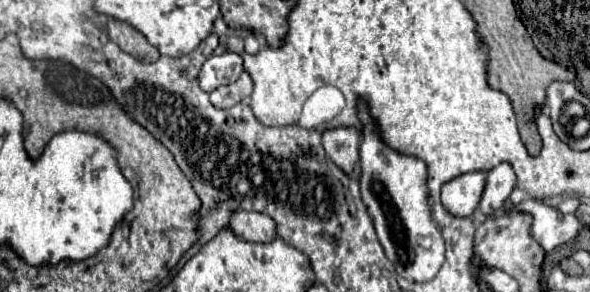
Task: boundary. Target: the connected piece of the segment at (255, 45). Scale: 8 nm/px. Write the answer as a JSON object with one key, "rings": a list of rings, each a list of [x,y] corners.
{"rings":[[[247,30],[247,36],[245,36],[245,52],[247,54],[255,54],[255,52],[259,52],[259,48],[261,48],[261,38],[255,32]]]}

